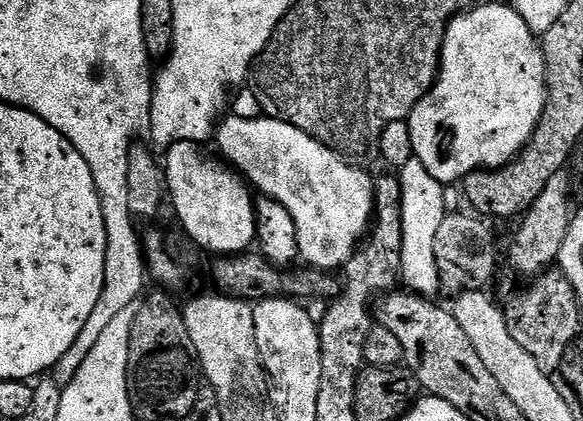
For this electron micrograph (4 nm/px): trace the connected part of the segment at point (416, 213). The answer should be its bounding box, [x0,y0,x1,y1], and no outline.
[397,159,448,294]

